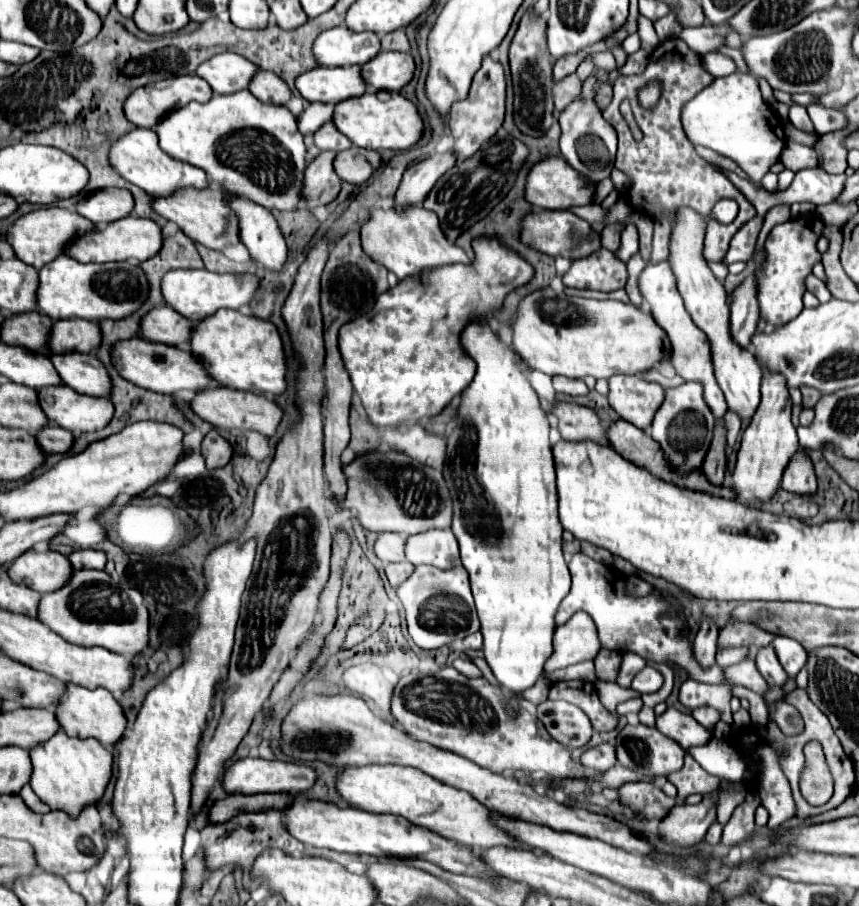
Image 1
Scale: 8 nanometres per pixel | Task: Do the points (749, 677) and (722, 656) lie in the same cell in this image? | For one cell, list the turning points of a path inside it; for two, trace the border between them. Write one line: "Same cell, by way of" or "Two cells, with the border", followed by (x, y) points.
Two cells, with the border (723, 669), (739, 664), (742, 660), (744, 660), (744, 658), (746, 658), (746, 656), (748, 656), (750, 651)

